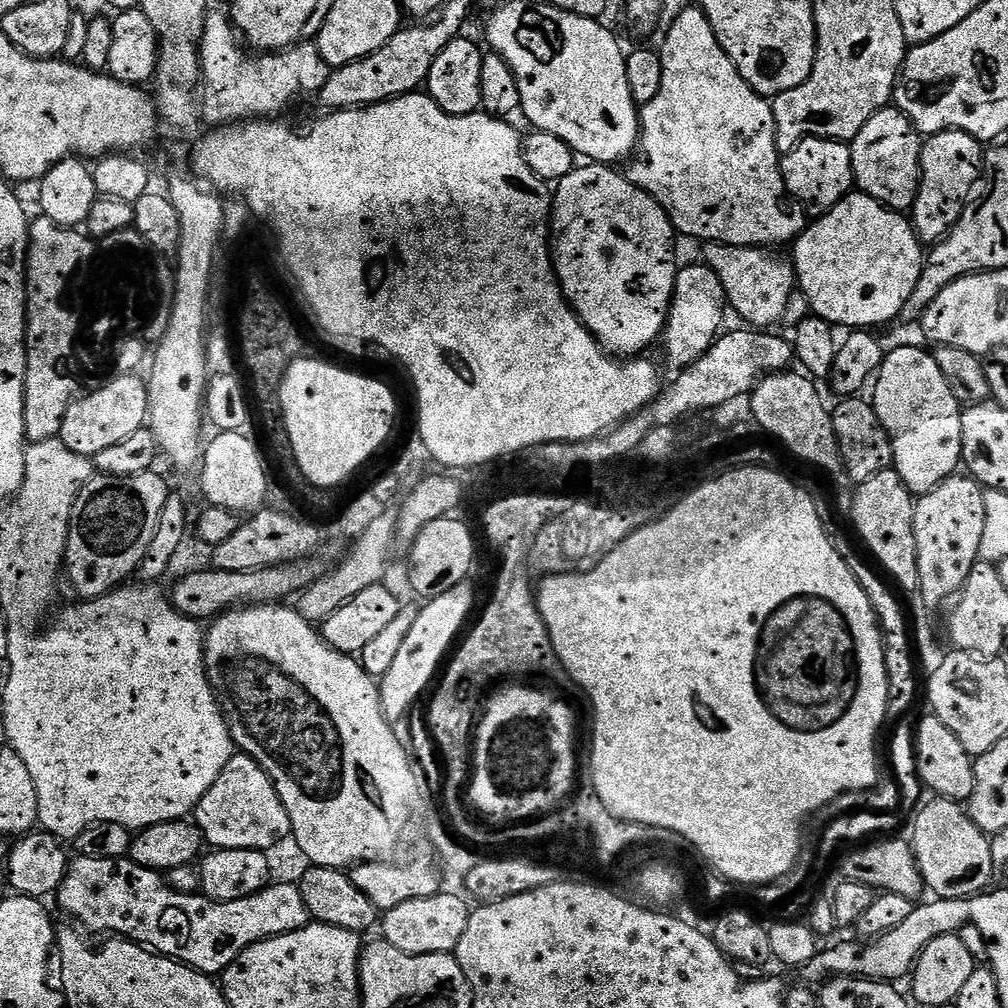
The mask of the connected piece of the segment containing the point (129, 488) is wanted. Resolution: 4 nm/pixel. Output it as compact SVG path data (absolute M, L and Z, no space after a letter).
M149 470L142 474L129 476L93 475L87 480L78 494L72 507L72 521L68 527L68 549L64 555L64 568L72 588L81 592L81 597L95 598L111 592L123 585L128 575L135 573L140 567L142 558L148 552L150 538L154 538L154 530L158 530L158 518L162 514L162 506L166 506L166 498L170 485L156 473Z

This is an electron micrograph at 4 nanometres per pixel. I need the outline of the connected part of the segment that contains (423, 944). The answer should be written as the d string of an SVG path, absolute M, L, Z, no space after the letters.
M442 890L437 896L418 898L402 902L402 906L394 906L394 910L383 913L383 939L390 946L415 956L439 952L455 953L458 942L462 942L462 934L466 934L466 922L470 915L469 901L461 896L451 896L448 890Z

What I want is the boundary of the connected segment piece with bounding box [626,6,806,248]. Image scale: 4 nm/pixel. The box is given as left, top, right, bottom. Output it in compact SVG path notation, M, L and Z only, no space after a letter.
M689 6L673 18L668 37L658 51L664 67L662 90L654 102L639 109L638 155L627 165L628 181L663 206L679 235L681 232L684 236L693 236L699 242L716 240L719 244L751 248L795 241L806 227L806 213L804 207L789 196L784 185L780 169L782 153L776 144L771 103L742 78L700 8Z

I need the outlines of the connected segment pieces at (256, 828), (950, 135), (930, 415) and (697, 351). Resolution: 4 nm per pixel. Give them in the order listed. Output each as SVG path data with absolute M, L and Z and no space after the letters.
M241 752L232 756L218 776L218 781L196 805L194 822L203 834L205 843L216 850L258 849L266 852L292 833L289 814L282 806L281 796L268 772Z
M939 132L927 137L920 149L920 193L910 209L912 226L925 245L944 239L960 220L982 168L982 144L965 132Z
M896 348L892 352L891 349L880 371L875 373L871 392L872 408L891 434L892 464L913 494L932 492L961 467L964 458L962 404L931 351Z
M697 262L677 271L672 309L668 311L666 327L662 333L663 343L668 343L668 356L677 364L677 369L687 368L712 348L725 327L724 312L726 313L724 287L714 269L703 262Z

